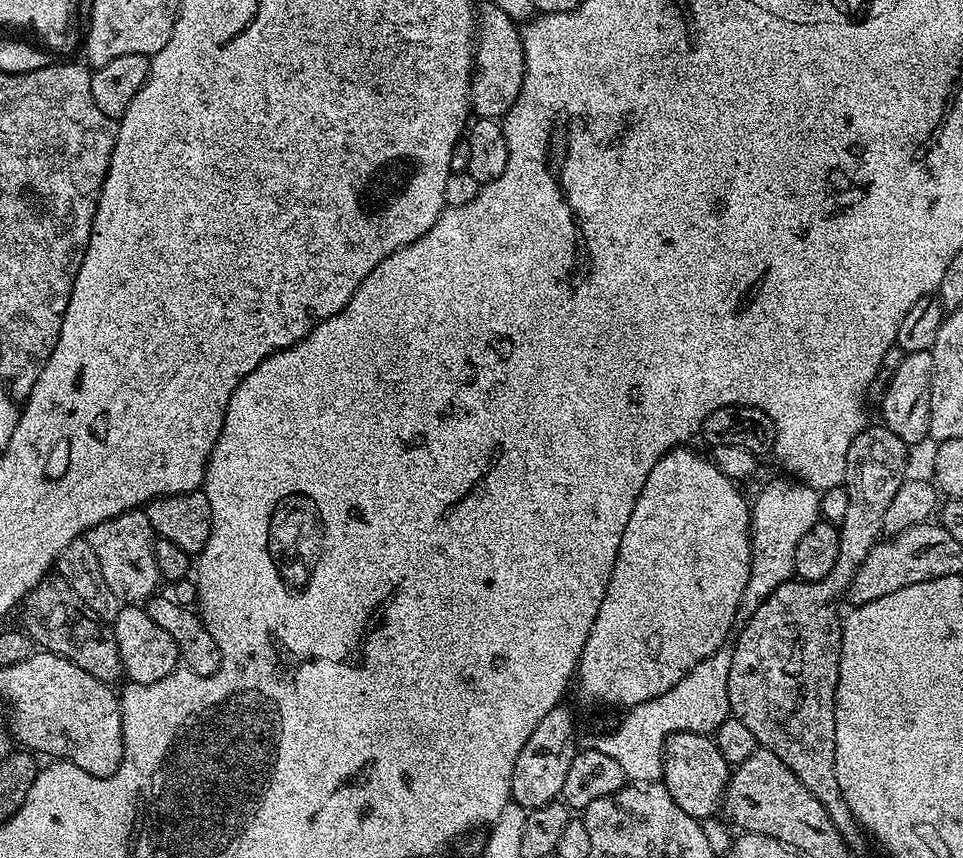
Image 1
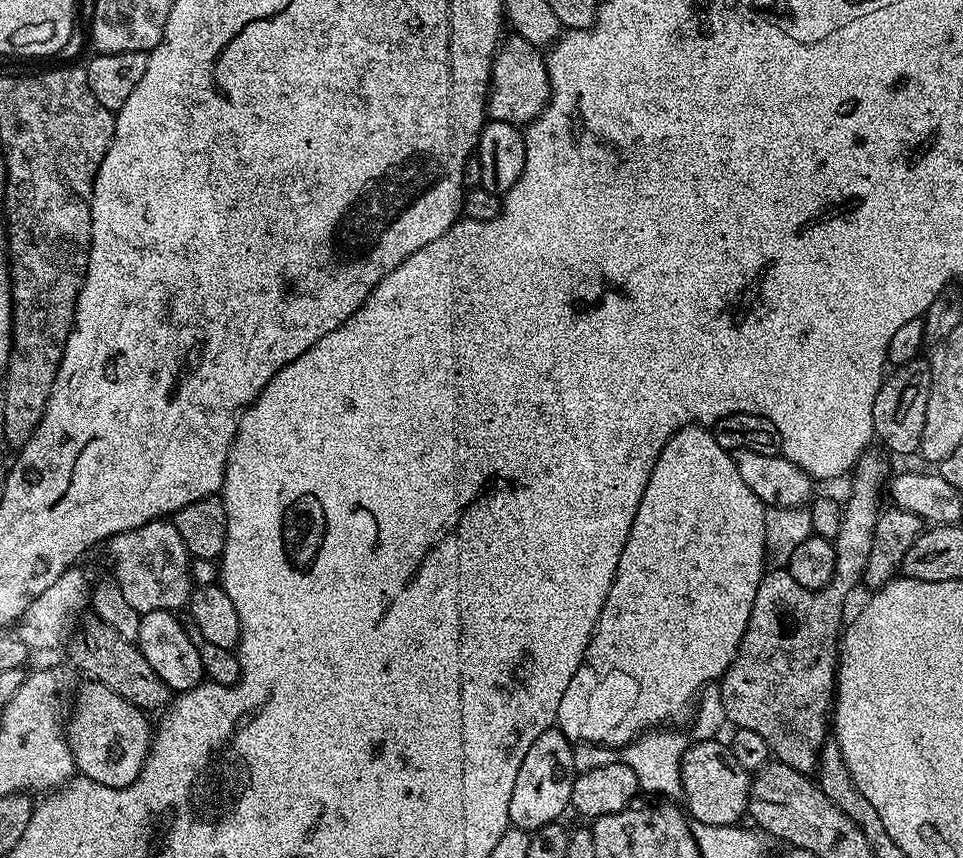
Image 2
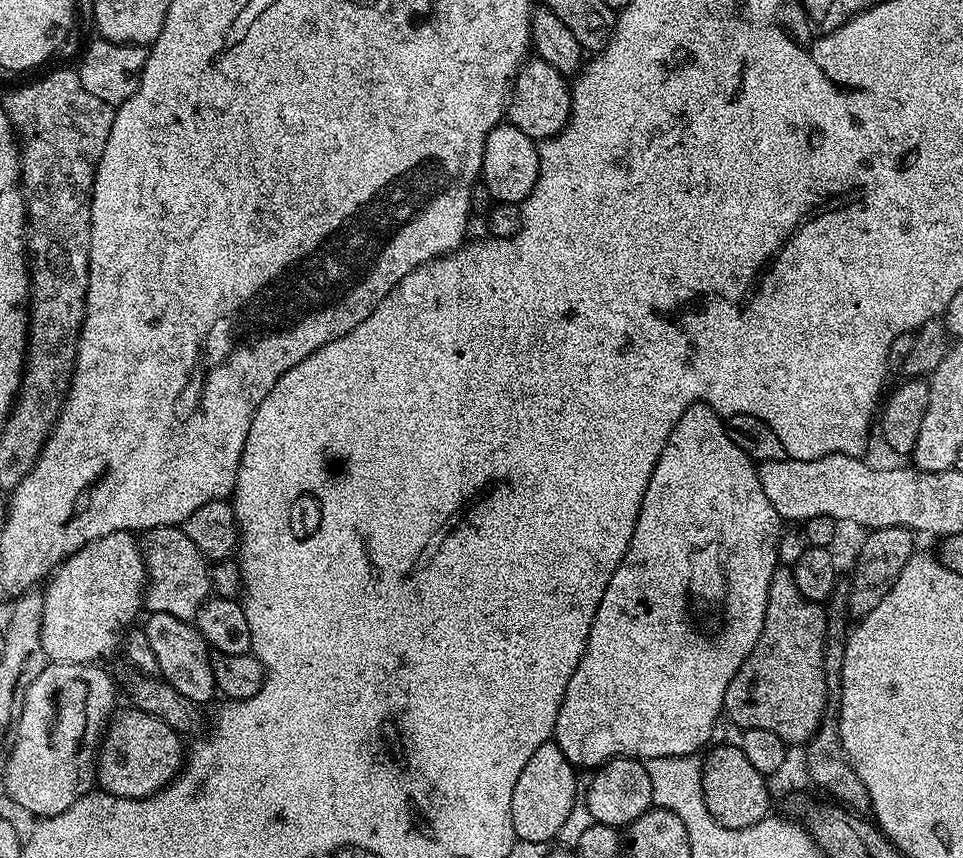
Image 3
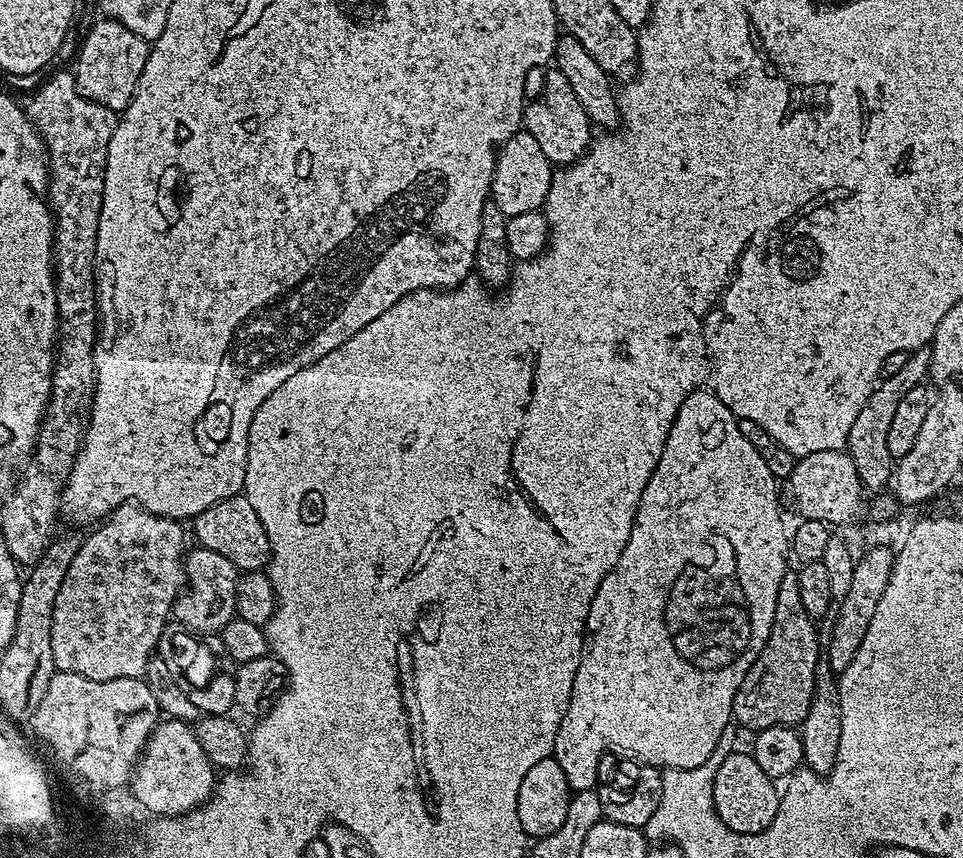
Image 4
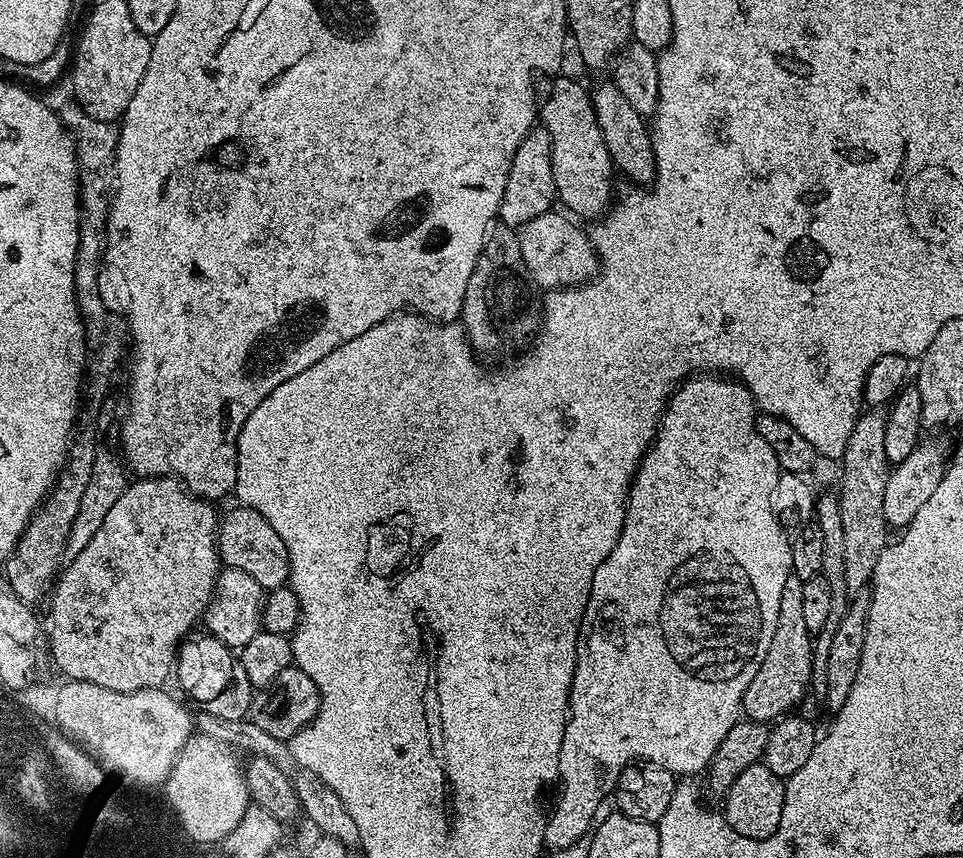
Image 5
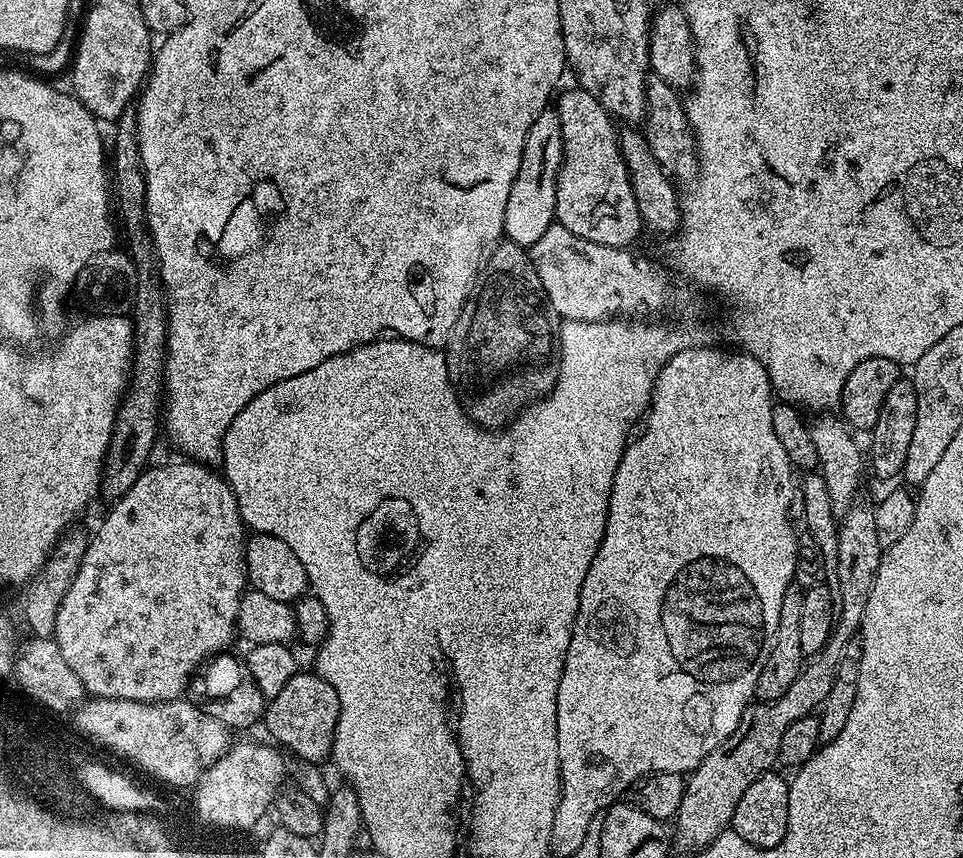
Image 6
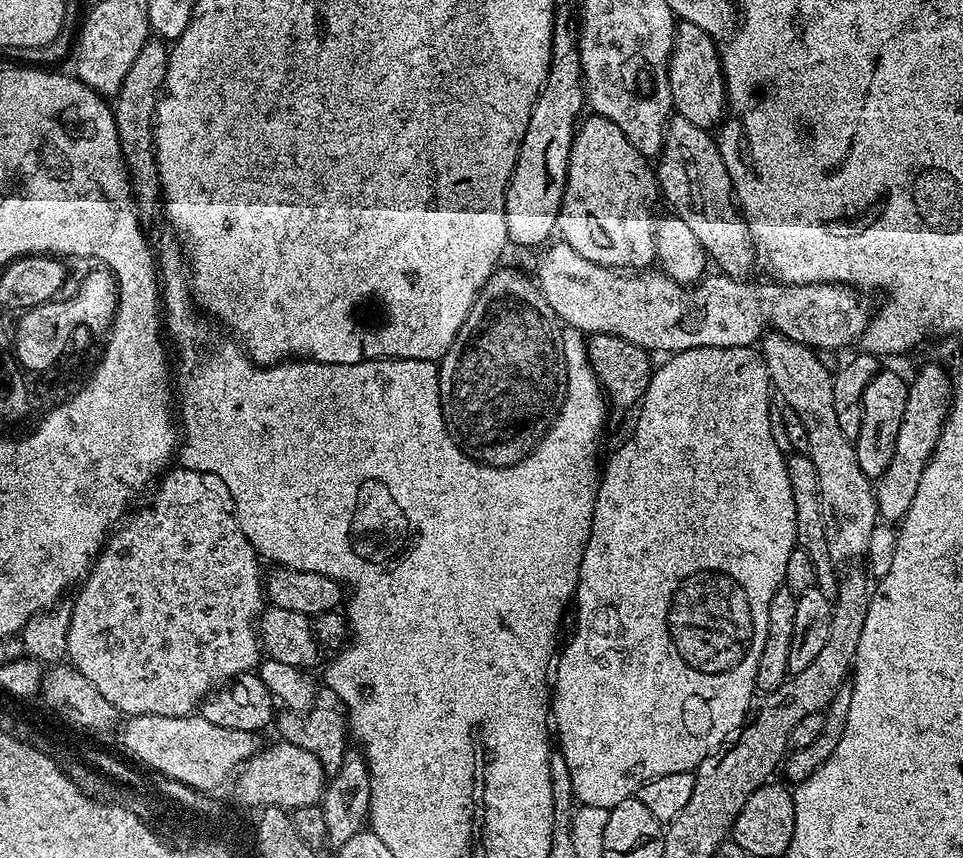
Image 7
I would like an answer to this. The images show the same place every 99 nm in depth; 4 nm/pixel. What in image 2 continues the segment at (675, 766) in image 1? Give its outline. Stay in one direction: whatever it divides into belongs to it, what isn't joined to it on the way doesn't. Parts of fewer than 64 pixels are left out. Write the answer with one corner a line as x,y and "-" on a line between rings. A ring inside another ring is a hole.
700,740
689,743
684,751
684,757
680,760
680,777
682,778
683,807
687,815
692,820
697,820
710,826
726,826
727,824
736,826
741,823
740,819
745,819
748,810
748,795
752,789
752,776
738,763
738,758
734,758
731,747
727,743
719,744
716,740

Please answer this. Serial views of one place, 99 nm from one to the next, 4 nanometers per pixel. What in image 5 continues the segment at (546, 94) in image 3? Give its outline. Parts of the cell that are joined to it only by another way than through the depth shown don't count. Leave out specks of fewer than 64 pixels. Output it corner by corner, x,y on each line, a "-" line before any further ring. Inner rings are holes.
560,74
555,77
548,97
543,97
538,120
550,134
552,169
559,203
564,203
573,217
585,216
588,222
604,215
613,203
612,176
614,165
606,150
602,130
598,130
598,118
594,118
594,106
589,89
576,80

